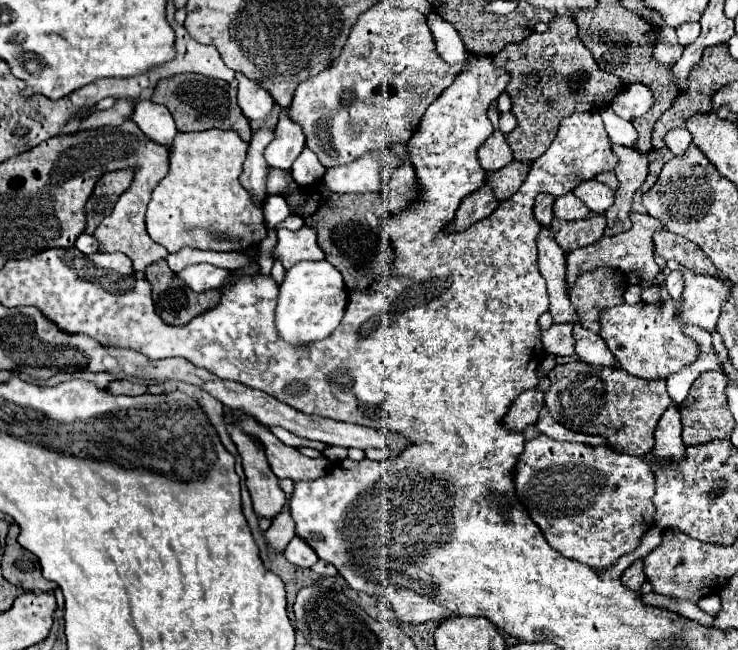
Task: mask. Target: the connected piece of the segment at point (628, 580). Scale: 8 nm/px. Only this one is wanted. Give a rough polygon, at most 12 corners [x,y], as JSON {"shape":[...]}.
{"shape":[[642,560],[624,570],[620,580],[626,588],[638,592],[646,580]]}

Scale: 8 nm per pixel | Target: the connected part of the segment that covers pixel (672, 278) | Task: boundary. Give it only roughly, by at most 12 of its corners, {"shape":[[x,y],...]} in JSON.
{"shape":[[678,270],[666,276],[666,288],[672,298],[682,294],[684,276]]}

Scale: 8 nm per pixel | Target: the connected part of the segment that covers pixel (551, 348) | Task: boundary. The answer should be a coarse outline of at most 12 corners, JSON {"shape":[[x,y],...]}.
{"shape":[[552,324],[542,330],[546,352],[574,354],[570,324]]}

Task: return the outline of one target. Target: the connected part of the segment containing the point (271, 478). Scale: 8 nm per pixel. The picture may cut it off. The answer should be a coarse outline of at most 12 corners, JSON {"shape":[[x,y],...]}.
{"shape":[[240,426],[228,432],[242,458],[256,516],[274,520],[286,496],[262,448]]}

